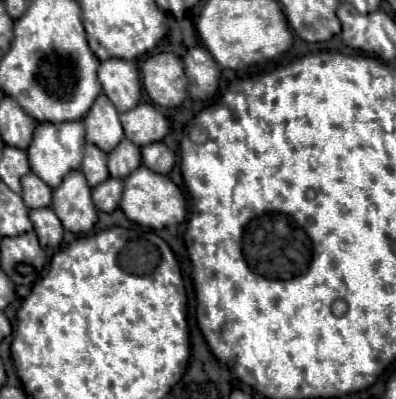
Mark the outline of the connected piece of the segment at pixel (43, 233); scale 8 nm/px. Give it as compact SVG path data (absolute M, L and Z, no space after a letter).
M51 208L29 210L29 218L37 232L41 246L59 246L63 240L63 226Z

